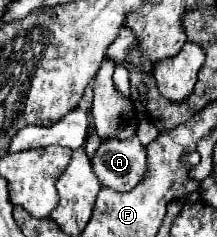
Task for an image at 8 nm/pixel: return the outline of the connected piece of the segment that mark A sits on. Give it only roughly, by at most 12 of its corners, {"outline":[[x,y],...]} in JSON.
{"outline":[[138,137],[110,139],[92,159],[104,187],[130,191],[148,173]]}

